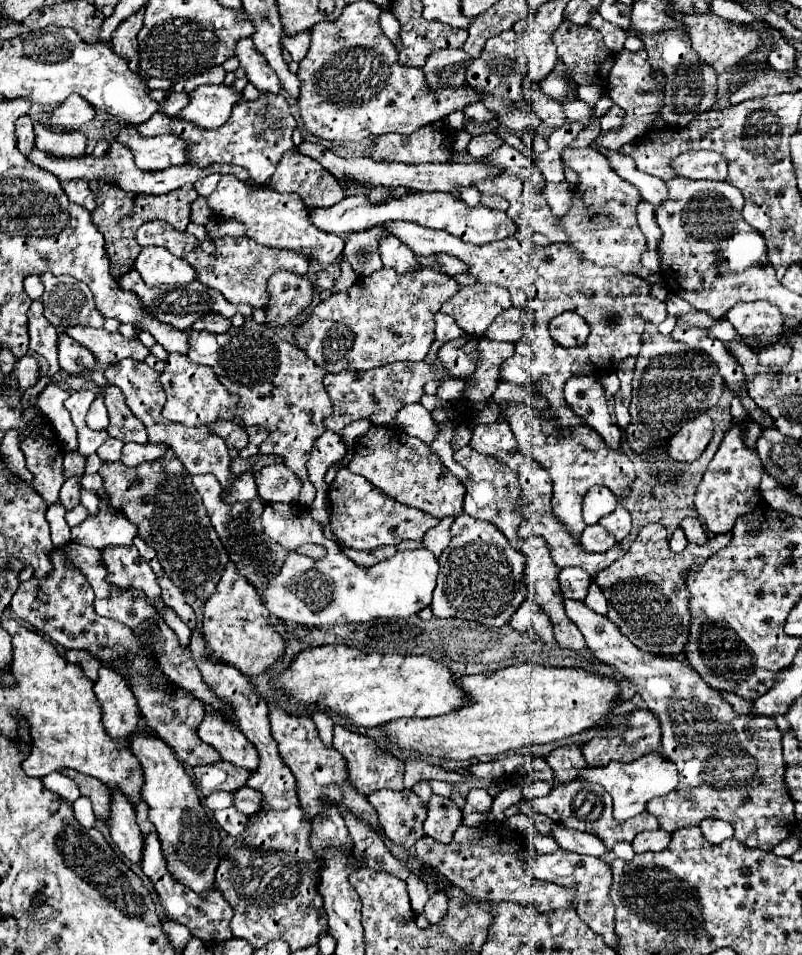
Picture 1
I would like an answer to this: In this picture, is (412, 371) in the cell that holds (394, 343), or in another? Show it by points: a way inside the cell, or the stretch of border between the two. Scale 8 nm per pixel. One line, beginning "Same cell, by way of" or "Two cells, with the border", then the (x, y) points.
Two cells, with the border (347, 370), (365, 371), (388, 366), (398, 361), (420, 362), (424, 360), (429, 353), (430, 345), (434, 342), (434, 315), (438, 311)

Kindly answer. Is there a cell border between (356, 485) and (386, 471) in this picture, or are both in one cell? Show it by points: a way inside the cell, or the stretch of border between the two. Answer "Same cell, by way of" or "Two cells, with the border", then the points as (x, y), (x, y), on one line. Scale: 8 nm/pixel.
Two cells, with the border (348, 467), (351, 472), (363, 475), (373, 486), (382, 490), (393, 500), (411, 508), (418, 508), (440, 521)

